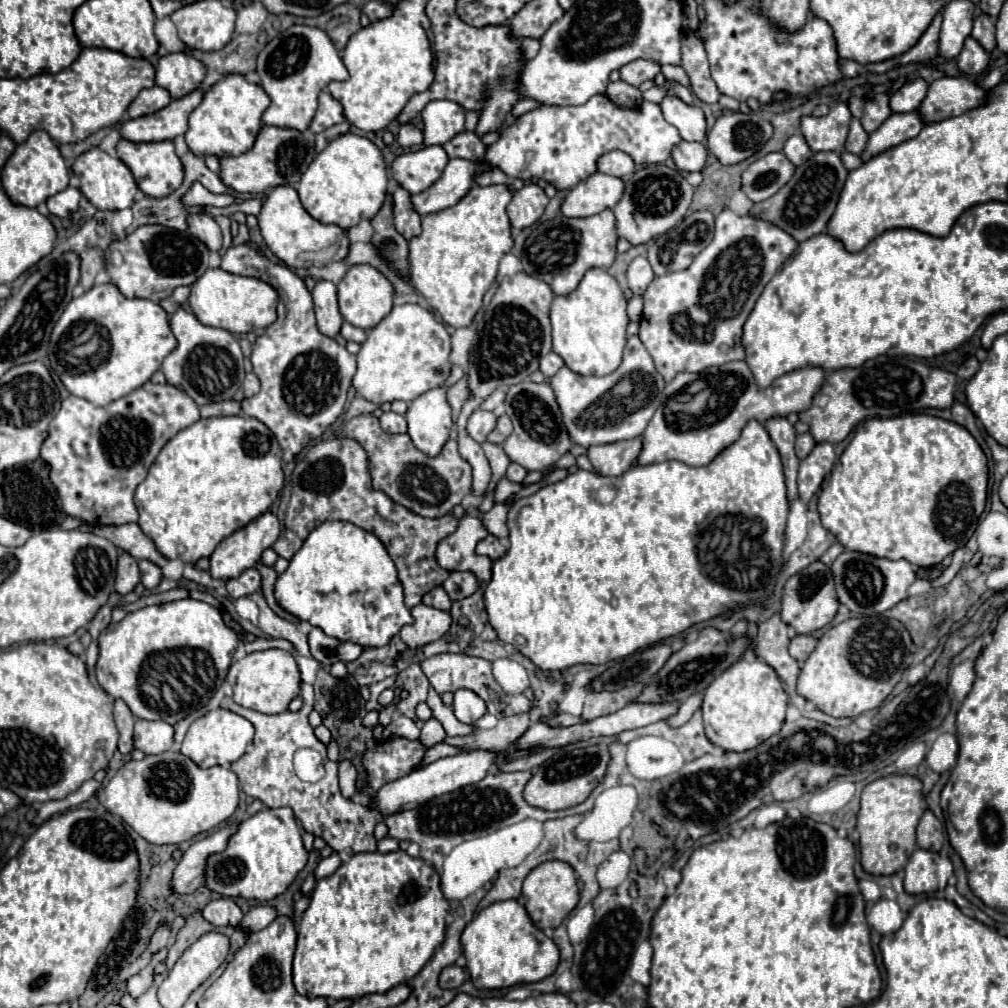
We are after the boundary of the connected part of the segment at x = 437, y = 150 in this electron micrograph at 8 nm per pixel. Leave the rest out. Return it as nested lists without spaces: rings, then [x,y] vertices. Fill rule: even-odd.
[[[430,146],[418,152],[408,152],[398,156],[392,162],[392,172],[398,186],[408,190],[410,194],[420,194],[442,176],[446,164],[448,156],[444,148]]]

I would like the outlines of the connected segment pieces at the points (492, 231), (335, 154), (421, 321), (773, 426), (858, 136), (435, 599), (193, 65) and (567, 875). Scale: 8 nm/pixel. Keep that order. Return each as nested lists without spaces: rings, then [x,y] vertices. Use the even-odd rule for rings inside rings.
[[[494,184],[494,186],[472,186],[470,192],[460,198],[456,206],[450,206],[446,210],[440,210],[436,214],[428,214],[422,218],[422,234],[410,240],[410,280],[414,288],[428,300],[430,308],[450,326],[460,328],[468,326],[482,306],[482,298],[486,290],[496,280],[498,262],[504,256],[504,252],[510,252],[514,246],[512,234],[510,234],[510,220],[506,214],[506,206],[512,200],[512,192],[506,184]]]
[[[342,134],[332,140],[324,152],[302,174],[298,196],[304,210],[322,224],[336,224],[344,230],[356,226],[362,220],[372,220],[382,208],[388,192],[386,164],[368,138],[356,134]]]
[[[418,304],[394,306],[392,312],[368,332],[366,342],[358,352],[358,372],[354,374],[354,388],[370,402],[412,402],[416,396],[444,386],[450,372],[450,334],[438,316]]]
[[[778,416],[778,418],[770,418],[764,422],[764,428],[768,430],[772,442],[776,444],[780,456],[782,456],[782,464],[784,464],[784,474],[786,474],[786,486],[788,486],[788,498],[794,500],[798,496],[796,492],[796,474],[798,474],[798,458],[794,454],[794,440],[796,440],[796,432],[794,426]]]
[[[854,118],[850,122],[850,132],[848,132],[848,138],[846,138],[846,150],[852,152],[852,154],[862,154],[866,144],[868,144],[868,134],[860,126],[860,122]]]
[[[440,586],[434,588],[434,590],[430,590],[430,592],[422,598],[422,602],[424,602],[426,606],[438,608],[438,610],[450,610],[450,606],[452,606],[450,598],[446,596],[446,592],[444,592]]]
[[[184,52],[166,54],[156,64],[156,84],[166,88],[172,98],[182,98],[196,90],[202,84],[204,74],[206,66]]]
[[[550,860],[550,862],[536,866],[524,880],[522,898],[524,898],[524,908],[528,910],[532,922],[538,928],[560,926],[580,900],[580,890],[578,890],[578,880],[576,880],[574,868],[562,860]]]

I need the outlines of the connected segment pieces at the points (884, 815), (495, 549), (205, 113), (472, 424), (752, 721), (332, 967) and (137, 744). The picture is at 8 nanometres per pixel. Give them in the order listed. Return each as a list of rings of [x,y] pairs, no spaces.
[[[890,774],[870,782],[862,792],[858,812],[860,832],[860,862],[870,874],[894,874],[900,872],[912,852],[916,850],[916,826],[924,812],[922,782],[914,776]]]
[[[488,534],[488,536],[476,546],[476,552],[478,552],[480,556],[488,556],[490,560],[498,560],[502,554],[506,554],[506,548],[502,548],[502,542],[500,542],[496,536]]]
[[[228,74],[224,80],[210,86],[202,104],[190,114],[186,144],[194,156],[240,156],[254,146],[262,126],[262,114],[268,106],[270,98],[260,86],[246,82],[240,74]]]
[[[474,410],[474,414],[468,420],[468,434],[476,440],[476,442],[484,442],[486,436],[496,428],[496,416],[494,412],[488,410]]]
[[[738,660],[704,690],[702,714],[706,736],[712,744],[724,750],[746,752],[780,732],[786,706],[788,694],[784,692],[782,682],[778,680],[774,668],[770,668],[762,660],[756,662]]]
[[[396,850],[396,852],[388,852],[388,854],[382,854],[382,852],[354,854],[332,876],[316,882],[316,888],[310,898],[310,906],[302,916],[302,922],[296,926],[297,945],[296,954],[294,954],[294,986],[296,986],[296,990],[304,996],[324,996],[324,998],[342,1000],[342,998],[358,998],[358,996],[366,996],[366,994],[384,994],[390,988],[408,982],[422,970],[422,966],[432,958],[434,950],[442,944],[448,910],[450,910],[450,904],[442,894],[440,874],[430,864],[426,864],[422,858],[410,858],[404,850]]]
[[[138,720],[134,726],[134,748],[144,754],[162,754],[172,748],[174,728],[166,722]]]

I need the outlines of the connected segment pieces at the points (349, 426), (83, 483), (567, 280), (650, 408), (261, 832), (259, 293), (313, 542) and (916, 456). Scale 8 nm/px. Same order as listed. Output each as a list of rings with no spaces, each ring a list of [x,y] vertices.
[[[370,414],[356,416],[342,424],[340,430],[334,430],[336,438],[352,438],[362,444],[366,450],[372,488],[386,492],[396,504],[402,504],[410,512],[424,518],[442,518],[452,514],[452,508],[462,502],[462,498],[472,490],[472,468],[460,456],[458,442],[448,440],[442,452],[434,458],[426,456],[418,448],[414,448],[408,434],[388,434],[380,428],[378,418]]]
[[[146,382],[128,396],[102,408],[78,396],[64,398],[60,412],[50,422],[40,454],[50,464],[50,482],[62,500],[64,512],[90,526],[136,522],[136,486],[146,478],[162,446],[198,420],[198,404],[172,384]]]
[[[612,210],[598,212],[588,218],[566,218],[556,214],[548,222],[540,222],[528,236],[522,252],[524,272],[550,284],[554,294],[570,294],[590,268],[610,268],[616,256],[616,218]]]
[[[638,336],[628,338],[624,360],[618,370],[608,376],[580,376],[570,368],[560,368],[556,376],[550,378],[550,386],[558,398],[564,424],[574,440],[584,448],[610,444],[620,440],[636,438],[644,432],[658,404],[662,404],[664,378],[656,372],[654,362]]]
[[[290,808],[262,810],[238,824],[226,850],[210,854],[206,860],[206,888],[228,898],[246,898],[266,902],[286,892],[296,874],[306,866],[308,852],[302,844],[302,832]]]
[[[210,268],[192,284],[188,302],[192,306],[192,312],[202,324],[224,328],[232,334],[246,334],[246,332],[262,332],[276,320],[278,292],[264,280],[236,276],[220,268]]]
[[[326,520],[308,534],[288,570],[278,576],[274,596],[298,620],[322,628],[332,638],[356,642],[364,648],[388,644],[404,624],[414,622],[404,604],[396,566],[384,544],[372,532],[342,520]]]
[[[904,414],[896,418],[870,418],[858,424],[854,438],[834,466],[828,484],[818,496],[822,526],[830,530],[846,550],[908,560],[930,568],[964,546],[986,506],[988,462],[976,438],[960,424],[928,414]]]

